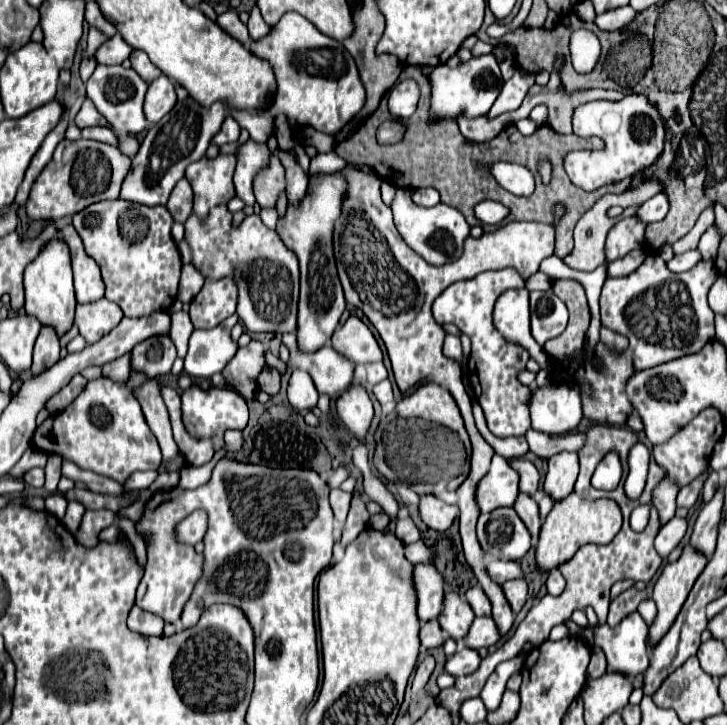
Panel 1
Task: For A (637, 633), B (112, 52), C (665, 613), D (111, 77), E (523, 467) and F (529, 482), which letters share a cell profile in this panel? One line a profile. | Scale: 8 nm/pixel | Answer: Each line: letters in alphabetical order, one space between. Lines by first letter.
A
B
C
D
E F

